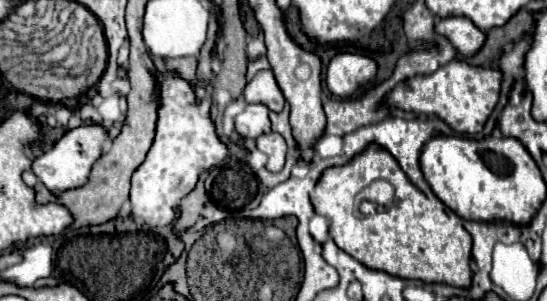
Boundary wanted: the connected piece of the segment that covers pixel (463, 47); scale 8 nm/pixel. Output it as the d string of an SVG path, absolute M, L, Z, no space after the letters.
M444 18L436 24L436 32L444 34L464 58L472 58L486 42L486 34L468 18Z

